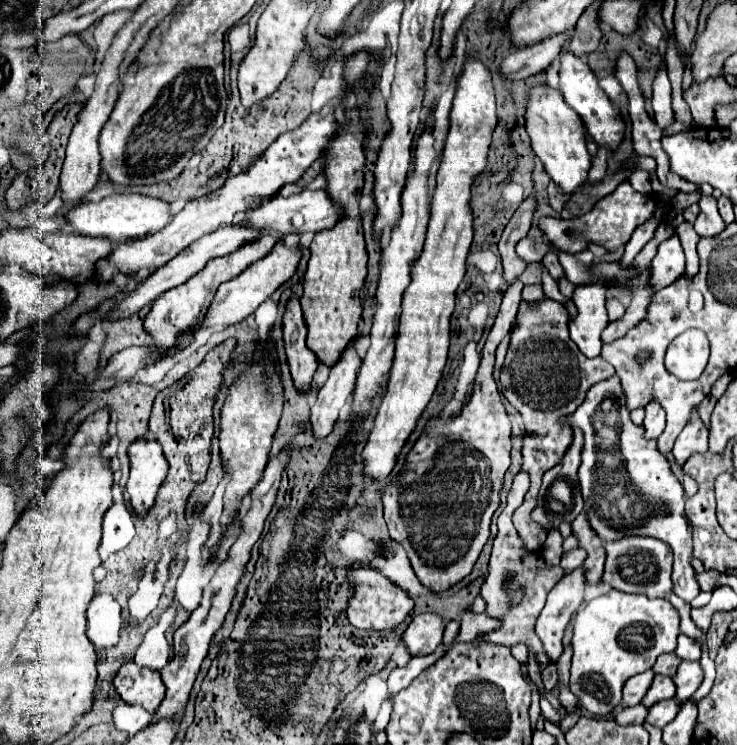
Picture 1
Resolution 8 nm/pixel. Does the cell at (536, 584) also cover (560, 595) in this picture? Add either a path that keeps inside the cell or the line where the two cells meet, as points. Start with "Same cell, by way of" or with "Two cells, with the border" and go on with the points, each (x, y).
Two cells, with the border (549, 661), (548, 656), (544, 653), (541, 641), (535, 634), (534, 627), (541, 610), (543, 610), (546, 604), (549, 592), (565, 575)

